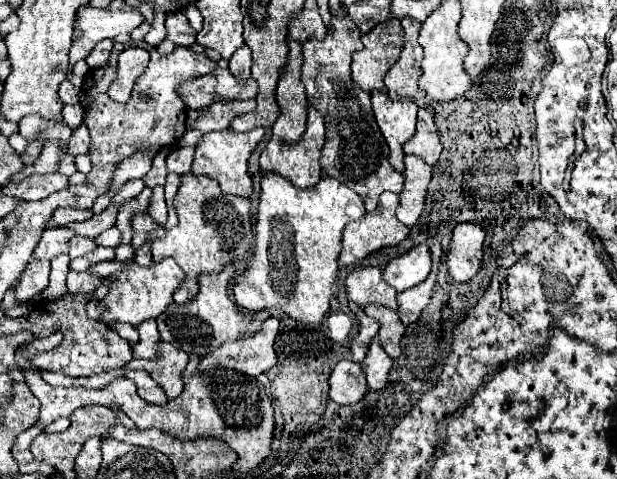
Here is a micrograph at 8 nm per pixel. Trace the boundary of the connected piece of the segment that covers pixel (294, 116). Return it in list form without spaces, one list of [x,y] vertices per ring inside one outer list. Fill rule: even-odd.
[[[288,38],[290,58],[284,68],[284,74],[276,88],[276,102],[280,106],[280,118],[276,120],[272,132],[284,144],[296,144],[302,140],[306,132],[306,114],[308,114],[308,100],[304,92],[304,84],[300,80],[300,68],[304,62],[302,44]]]

